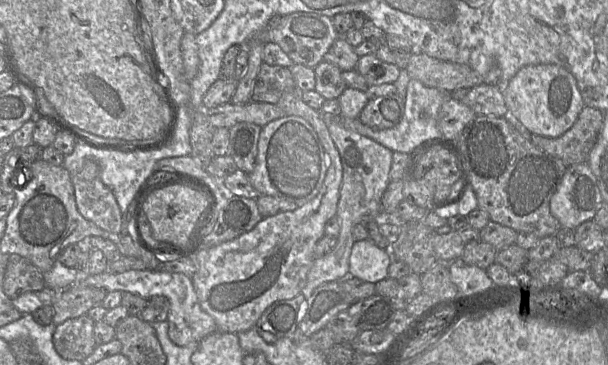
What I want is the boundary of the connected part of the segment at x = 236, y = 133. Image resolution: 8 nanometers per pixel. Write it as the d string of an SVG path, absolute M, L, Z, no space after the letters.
M241 122L229 128L230 155L239 170L249 174L253 171L258 154L262 127Z

